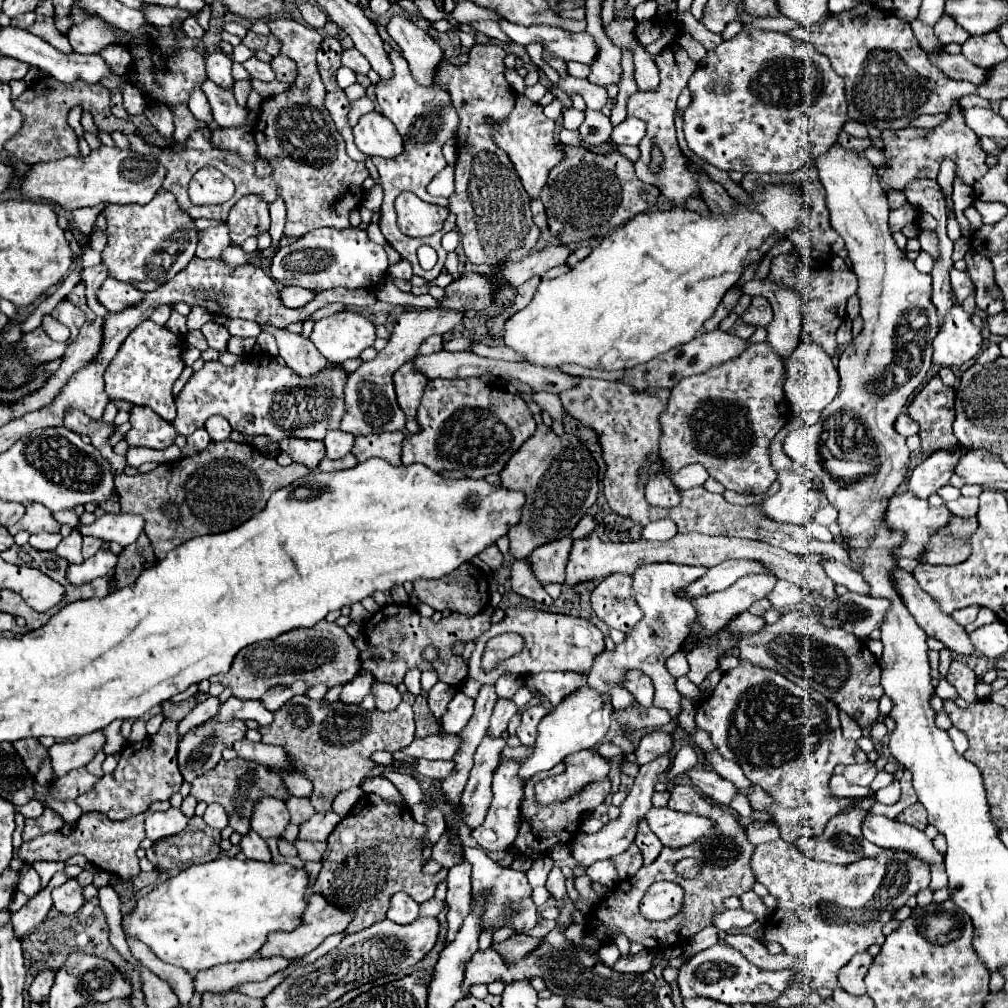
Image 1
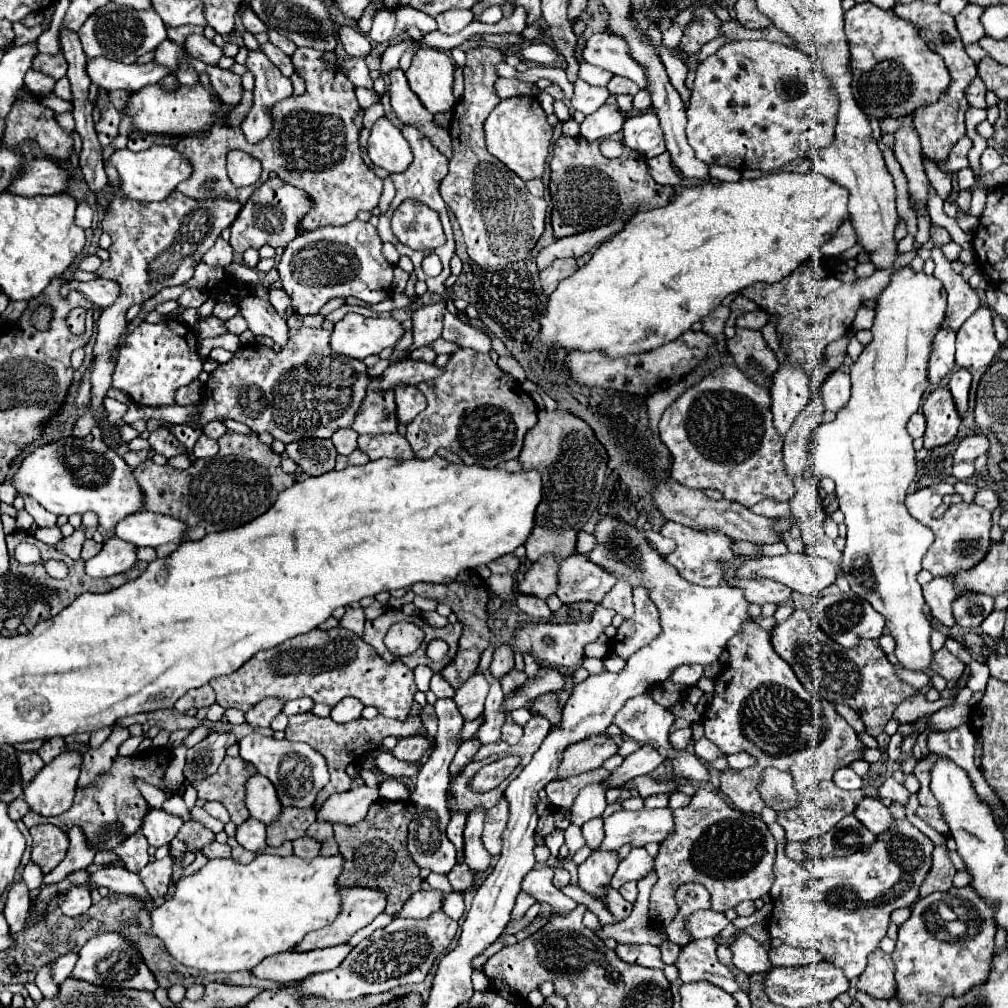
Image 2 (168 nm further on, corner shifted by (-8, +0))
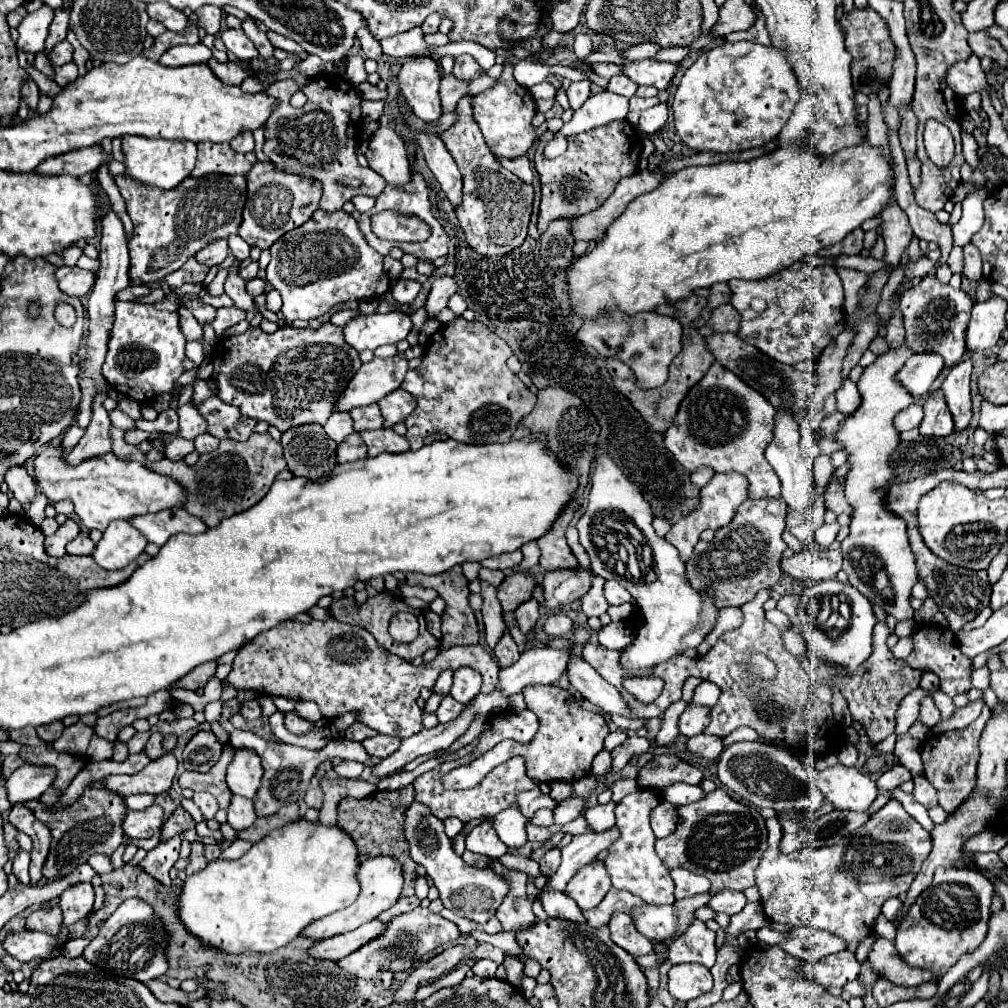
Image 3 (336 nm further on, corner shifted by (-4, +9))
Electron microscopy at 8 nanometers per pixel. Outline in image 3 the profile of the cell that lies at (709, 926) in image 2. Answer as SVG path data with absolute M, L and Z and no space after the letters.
M639 905L631 909L635 929L649 941L663 941L675 933L675 909L673 905Z

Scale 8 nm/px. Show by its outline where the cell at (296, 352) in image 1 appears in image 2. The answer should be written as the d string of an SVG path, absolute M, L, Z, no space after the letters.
M245 296L239 302L239 312L245 316L249 330L255 336L267 336L281 348L289 344L289 326L285 318L281 318L267 300L257 298L257 296L253 298Z

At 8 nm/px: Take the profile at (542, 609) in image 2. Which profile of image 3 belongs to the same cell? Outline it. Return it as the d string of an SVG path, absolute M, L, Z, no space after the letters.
M535 599L525 601L515 611L515 619L517 619L517 625L519 625L519 629L521 629L523 635L529 635L529 631L537 623L537 617L539 617L539 605L537 605Z

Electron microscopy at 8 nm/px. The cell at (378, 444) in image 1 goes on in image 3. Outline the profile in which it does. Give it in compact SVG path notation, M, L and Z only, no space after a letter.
M393 429L365 431L365 433L361 433L361 439L365 441L365 445L369 449L369 457L377 457L379 453L403 453L403 451L409 451L407 439L397 435Z

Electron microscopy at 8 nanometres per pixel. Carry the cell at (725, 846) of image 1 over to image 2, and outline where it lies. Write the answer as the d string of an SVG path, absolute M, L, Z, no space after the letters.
M699 788L689 806L673 810L677 828L669 840L661 842L657 864L657 884L651 892L649 920L665 928L677 914L675 892L681 884L699 882L711 894L711 908L725 912L743 900L757 900L765 896L773 884L775 840L763 820L753 814L731 808L719 794Z

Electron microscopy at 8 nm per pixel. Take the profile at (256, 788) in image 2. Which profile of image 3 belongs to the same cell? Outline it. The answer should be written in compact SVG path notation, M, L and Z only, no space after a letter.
M235 749L233 761L227 767L227 785L233 795L253 799L263 777L261 759L253 749Z

